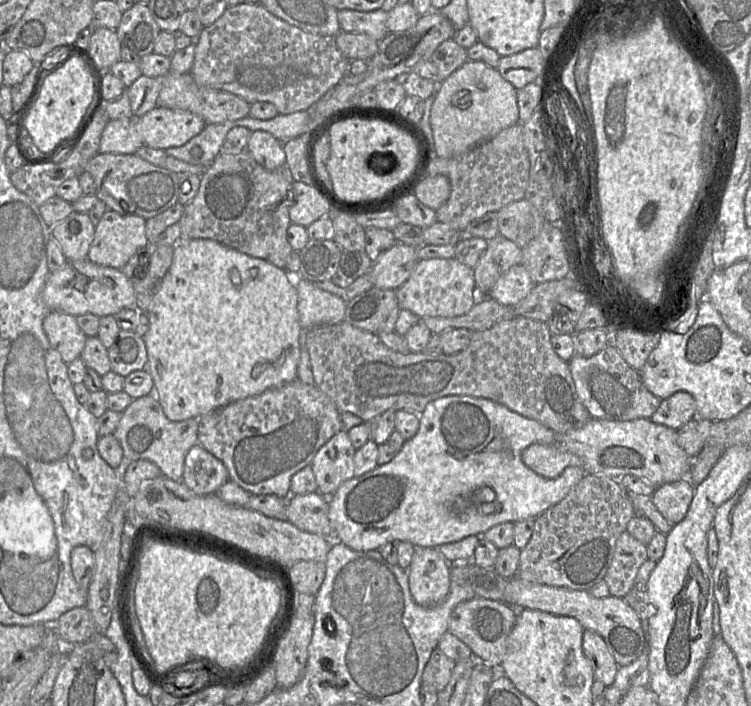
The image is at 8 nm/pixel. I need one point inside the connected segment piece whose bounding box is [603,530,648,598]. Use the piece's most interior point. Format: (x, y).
(629, 554)

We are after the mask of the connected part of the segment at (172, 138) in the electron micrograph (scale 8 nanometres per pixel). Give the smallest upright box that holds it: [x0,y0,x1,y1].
[135,106,206,150]

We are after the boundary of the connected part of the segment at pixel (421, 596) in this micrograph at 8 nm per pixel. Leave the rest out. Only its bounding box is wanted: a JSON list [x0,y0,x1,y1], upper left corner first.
[406,546,451,608]

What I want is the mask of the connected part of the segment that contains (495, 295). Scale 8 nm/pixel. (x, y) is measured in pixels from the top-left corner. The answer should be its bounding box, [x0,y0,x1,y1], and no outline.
[489,264,534,306]

